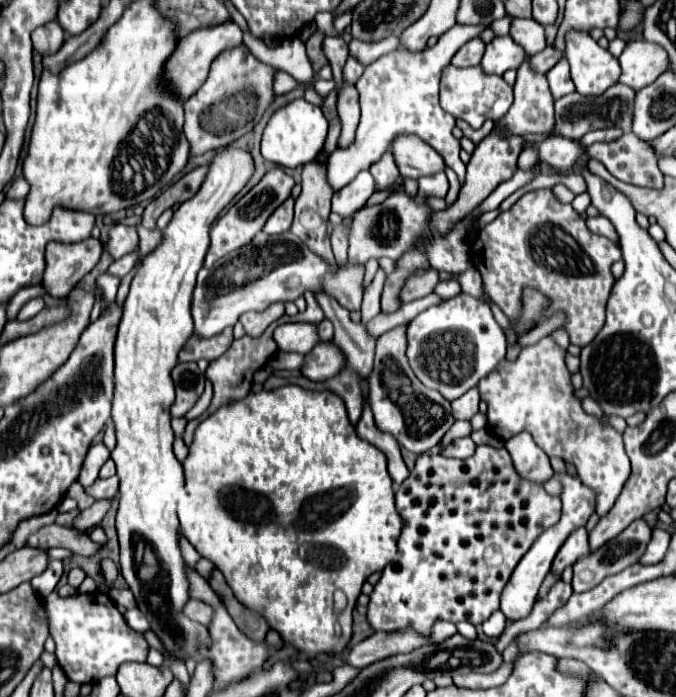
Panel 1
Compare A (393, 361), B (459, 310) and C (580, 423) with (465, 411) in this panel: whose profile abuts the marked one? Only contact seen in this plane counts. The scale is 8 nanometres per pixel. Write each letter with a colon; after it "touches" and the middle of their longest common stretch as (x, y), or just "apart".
A: touches (452, 412)
B: touches (463, 393)
C: touches (479, 391)

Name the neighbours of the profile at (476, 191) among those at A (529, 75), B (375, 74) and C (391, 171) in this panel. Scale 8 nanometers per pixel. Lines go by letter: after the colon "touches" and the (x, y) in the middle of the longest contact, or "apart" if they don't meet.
A: touches (510, 133)
B: touches (465, 175)
C: apart

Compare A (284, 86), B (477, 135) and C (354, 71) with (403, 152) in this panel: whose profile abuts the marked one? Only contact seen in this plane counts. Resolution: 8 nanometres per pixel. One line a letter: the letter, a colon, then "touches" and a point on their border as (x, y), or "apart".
A: apart
B: apart
C: apart

